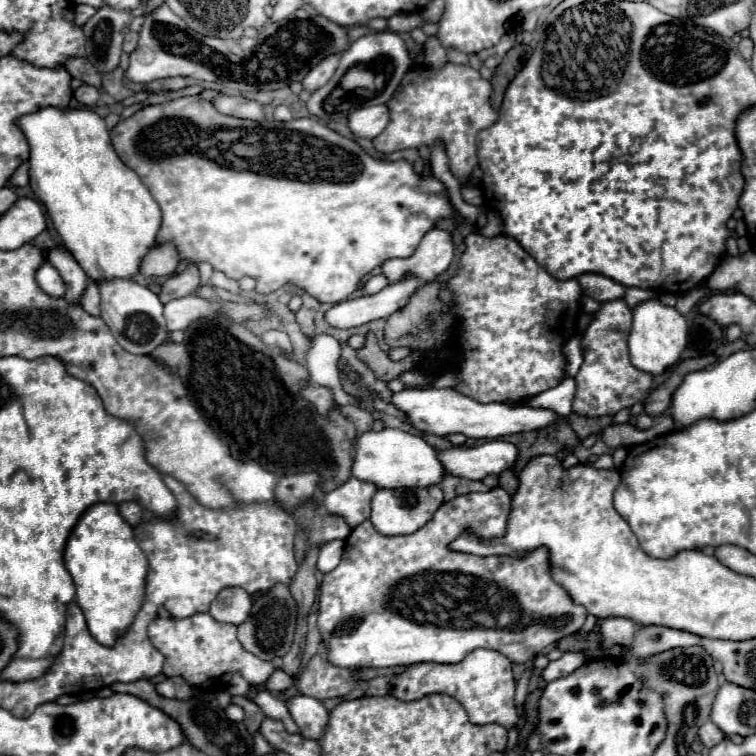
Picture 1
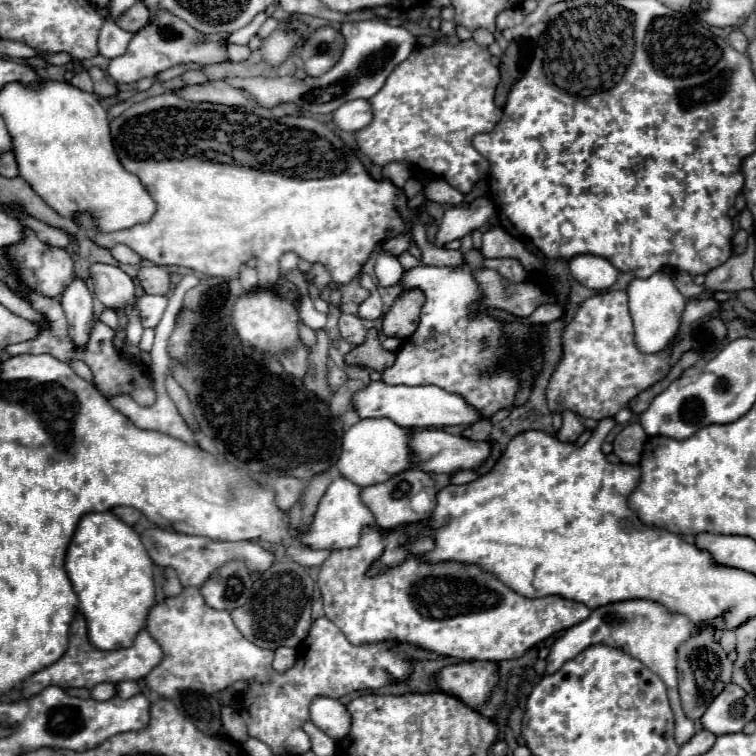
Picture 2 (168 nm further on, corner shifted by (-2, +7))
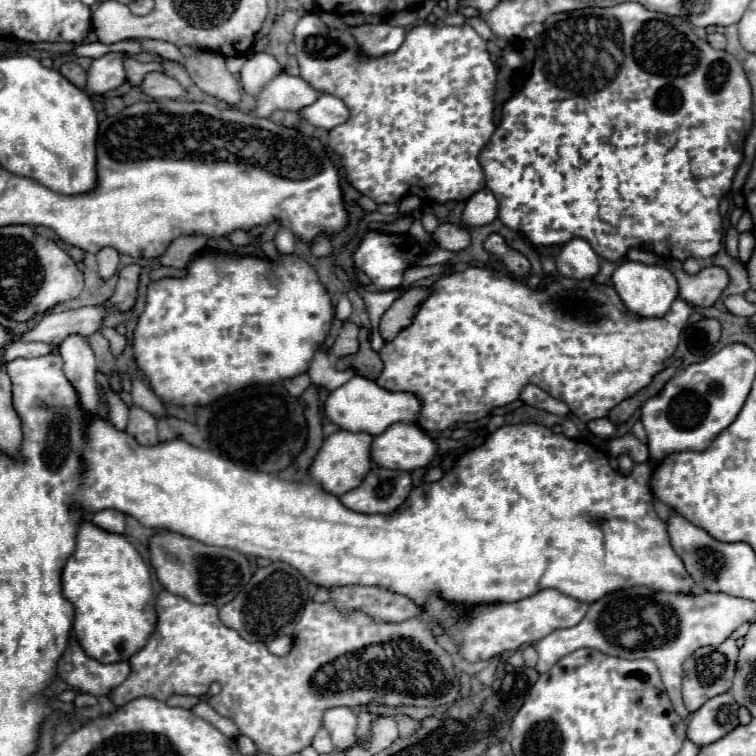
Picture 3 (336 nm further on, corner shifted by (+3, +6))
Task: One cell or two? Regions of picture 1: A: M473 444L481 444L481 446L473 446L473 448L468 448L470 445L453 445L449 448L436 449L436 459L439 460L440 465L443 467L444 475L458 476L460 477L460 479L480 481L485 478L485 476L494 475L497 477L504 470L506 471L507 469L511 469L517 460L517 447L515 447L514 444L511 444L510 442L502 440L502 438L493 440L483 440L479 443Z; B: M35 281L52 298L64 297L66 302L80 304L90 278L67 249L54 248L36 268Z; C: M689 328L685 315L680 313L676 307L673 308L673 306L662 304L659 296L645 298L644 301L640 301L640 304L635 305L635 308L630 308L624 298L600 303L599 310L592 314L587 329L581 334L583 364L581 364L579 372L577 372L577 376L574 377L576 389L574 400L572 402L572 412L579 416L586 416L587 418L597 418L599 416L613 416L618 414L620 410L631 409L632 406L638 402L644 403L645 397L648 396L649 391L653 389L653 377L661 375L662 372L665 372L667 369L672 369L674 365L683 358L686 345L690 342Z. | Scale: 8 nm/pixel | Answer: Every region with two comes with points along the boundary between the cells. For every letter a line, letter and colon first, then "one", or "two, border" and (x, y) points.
A: one
B: two, border (45, 259), (50, 262), (62, 277), (65, 284), (64, 296)
C: two, border (632, 308), (630, 310), (631, 325), (627, 333), (629, 360), (636, 367), (653, 376)

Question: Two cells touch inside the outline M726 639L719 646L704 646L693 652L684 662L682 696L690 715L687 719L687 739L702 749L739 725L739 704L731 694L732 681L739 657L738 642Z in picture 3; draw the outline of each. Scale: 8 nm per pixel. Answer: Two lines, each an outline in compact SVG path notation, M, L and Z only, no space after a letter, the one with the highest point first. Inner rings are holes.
M735 638L726 639L719 646L704 646L693 652L684 662L682 696L684 705L690 713L694 713L703 706L706 701L731 691L732 681L735 675L737 660L739 657L738 642Z
M728 691L706 701L686 721L687 739L702 749L739 725L739 704Z

